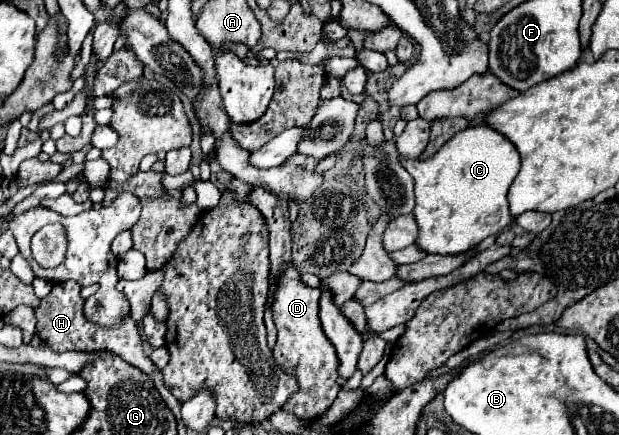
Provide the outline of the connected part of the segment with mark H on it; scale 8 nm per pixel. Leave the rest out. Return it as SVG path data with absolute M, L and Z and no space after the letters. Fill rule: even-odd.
M63 281L63 283L53 285L51 293L47 297L43 297L41 305L35 309L35 315L37 315L37 335L41 337L41 341L45 345L49 345L53 351L113 351L121 359L125 359L127 363L131 363L137 369L141 369L143 373L151 375L153 369L155 369L155 365L145 355L145 351L141 347L139 327L131 319L131 315L127 315L119 325L101 327L101 325L91 323L83 315L83 303L85 301L81 297L81 285L77 285L75 281Z

